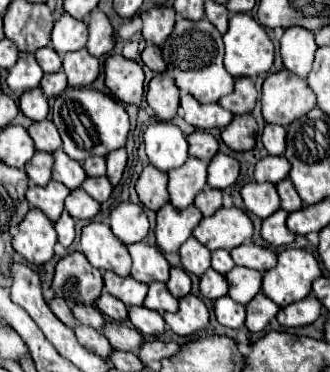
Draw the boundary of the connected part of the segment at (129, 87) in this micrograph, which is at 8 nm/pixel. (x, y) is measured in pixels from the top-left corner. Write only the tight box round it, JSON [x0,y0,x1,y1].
[105,55,143,105]

